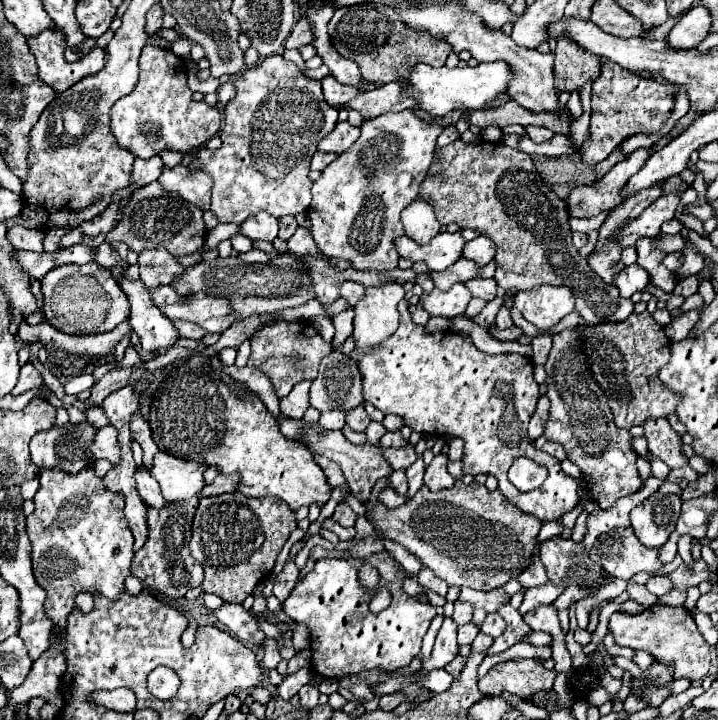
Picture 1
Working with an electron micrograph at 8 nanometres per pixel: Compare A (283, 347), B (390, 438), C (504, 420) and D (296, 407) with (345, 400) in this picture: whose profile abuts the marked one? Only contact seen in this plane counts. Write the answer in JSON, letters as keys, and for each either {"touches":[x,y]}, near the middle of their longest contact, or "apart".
{"A":{"touches":[319,364]},"B":"apart","C":{"touches":[361,373]},"D":{"touches":[308,394]}}

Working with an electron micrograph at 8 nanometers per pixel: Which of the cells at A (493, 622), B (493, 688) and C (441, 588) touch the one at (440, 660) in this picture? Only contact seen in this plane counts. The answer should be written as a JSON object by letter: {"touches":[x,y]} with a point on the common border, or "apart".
{"A":"apart","B":"apart","C":"apart"}

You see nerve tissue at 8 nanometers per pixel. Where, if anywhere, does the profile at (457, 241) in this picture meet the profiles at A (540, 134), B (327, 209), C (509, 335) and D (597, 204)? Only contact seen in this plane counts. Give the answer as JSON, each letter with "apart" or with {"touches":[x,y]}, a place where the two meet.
{"A":"apart","B":{"touches":[395,246]},"C":"apart","D":"apart"}

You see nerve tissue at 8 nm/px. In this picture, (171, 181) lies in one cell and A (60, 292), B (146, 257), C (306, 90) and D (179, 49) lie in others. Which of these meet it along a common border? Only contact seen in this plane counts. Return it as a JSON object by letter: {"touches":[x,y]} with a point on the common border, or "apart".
{"A":"apart","B":"apart","C":{"touches":[211,188]},"D":"apart"}

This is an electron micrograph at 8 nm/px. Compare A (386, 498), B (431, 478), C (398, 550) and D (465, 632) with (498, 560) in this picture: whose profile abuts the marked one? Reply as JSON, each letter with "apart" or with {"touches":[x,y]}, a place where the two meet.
{"A":{"touches":[394,507]},"B":{"touches":[440,489]},"C":{"touches":[405,549]},"D":"apart"}

